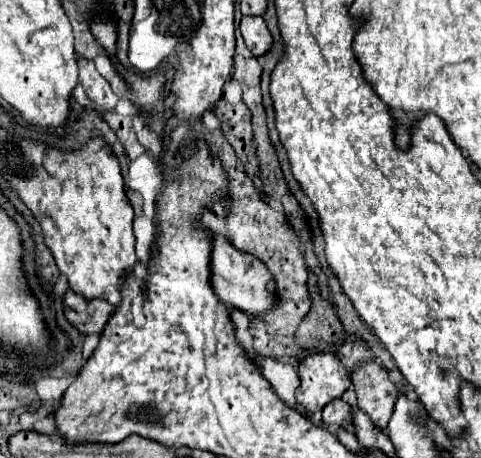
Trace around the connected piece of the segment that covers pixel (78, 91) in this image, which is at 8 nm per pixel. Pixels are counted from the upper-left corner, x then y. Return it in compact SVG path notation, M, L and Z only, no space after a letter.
M78 58L78 84L74 86L72 96L80 106L100 112L112 110L118 102L118 96L112 92L108 80L98 74L94 62L88 58Z

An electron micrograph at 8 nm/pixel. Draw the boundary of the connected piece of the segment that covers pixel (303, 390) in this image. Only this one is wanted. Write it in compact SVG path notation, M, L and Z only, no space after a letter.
M316 352L316 354L310 354L304 360L300 360L298 376L300 376L300 386L296 388L296 402L302 404L306 408L306 412L310 412L310 414L322 410L328 402L340 398L346 392L346 388L350 386L350 378L348 378L344 364L338 360L336 354L330 354L330 352Z

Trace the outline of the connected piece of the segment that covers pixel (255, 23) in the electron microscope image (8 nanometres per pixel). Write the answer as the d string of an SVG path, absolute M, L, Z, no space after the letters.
M244 16L240 22L240 32L244 36L244 42L248 50L258 58L264 56L272 48L272 34L266 26L266 22L258 16Z

